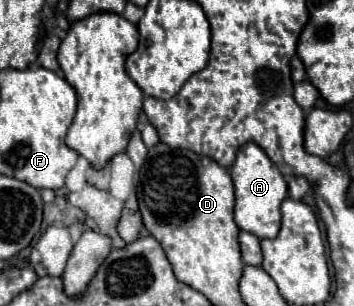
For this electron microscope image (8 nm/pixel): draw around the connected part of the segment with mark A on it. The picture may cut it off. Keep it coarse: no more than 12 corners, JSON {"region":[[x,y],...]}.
{"region":[[256,143],[240,147],[230,175],[234,221],[276,237],[286,181]]}

